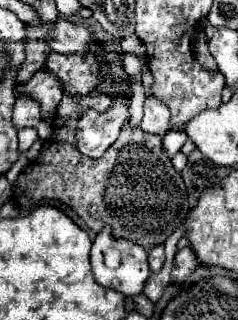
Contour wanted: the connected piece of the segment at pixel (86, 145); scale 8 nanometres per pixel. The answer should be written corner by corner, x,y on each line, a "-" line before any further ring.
116,102
104,114
98,114
94,110
84,112
78,122
78,134
76,134
78,150
84,156
100,158
108,150
108,146
118,138
118,132
128,118
130,112
126,102

